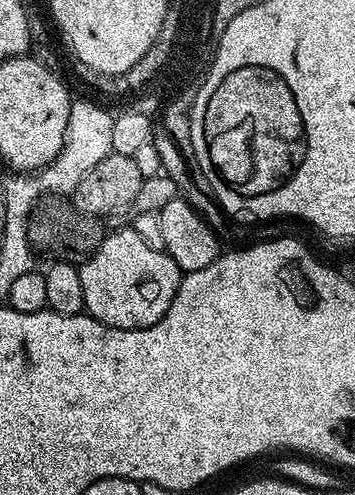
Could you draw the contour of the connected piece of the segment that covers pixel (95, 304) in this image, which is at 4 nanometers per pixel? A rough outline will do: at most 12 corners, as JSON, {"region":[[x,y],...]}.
{"region":[[129,228],[80,265],[85,312],[155,326],[183,275]]}

